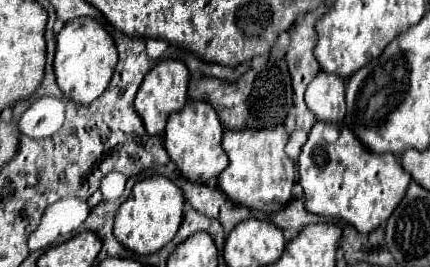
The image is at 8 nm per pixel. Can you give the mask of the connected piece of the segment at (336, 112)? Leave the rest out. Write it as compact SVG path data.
M321 70L307 86L305 102L317 120L341 122L345 116L345 80Z

